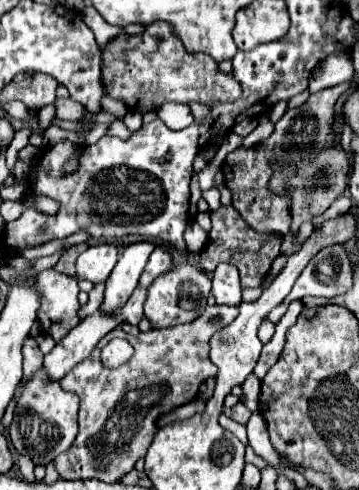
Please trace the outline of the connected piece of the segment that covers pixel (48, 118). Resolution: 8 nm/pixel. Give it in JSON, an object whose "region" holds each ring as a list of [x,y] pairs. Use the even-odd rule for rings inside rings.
{"region":[[[50,104],[50,106],[44,106],[42,110],[40,110],[40,116],[38,116],[38,128],[40,130],[46,130],[50,124],[52,124],[52,120],[54,120],[54,106]]]}

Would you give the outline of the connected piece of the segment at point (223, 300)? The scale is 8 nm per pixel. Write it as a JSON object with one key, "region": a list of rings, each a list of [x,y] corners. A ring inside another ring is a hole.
{"region":[[[218,264],[218,268],[212,274],[212,294],[218,304],[238,306],[242,302],[242,286],[236,266]]]}

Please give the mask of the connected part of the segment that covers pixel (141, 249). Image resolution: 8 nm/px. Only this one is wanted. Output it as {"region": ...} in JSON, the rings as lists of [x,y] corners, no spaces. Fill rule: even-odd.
{"region":[[[148,240],[134,242],[124,248],[122,256],[118,258],[116,268],[106,280],[106,296],[104,296],[100,310],[112,312],[124,306],[124,300],[128,300],[128,294],[132,294],[132,290],[138,286],[138,278],[154,248],[156,244]]]}

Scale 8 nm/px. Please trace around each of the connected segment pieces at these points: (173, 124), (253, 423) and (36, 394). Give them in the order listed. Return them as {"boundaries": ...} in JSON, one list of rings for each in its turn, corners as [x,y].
{"boundaries":[[[[164,102],[156,110],[158,118],[170,128],[170,130],[182,130],[194,122],[194,116],[186,104],[178,102]]],[[[254,412],[250,416],[246,428],[248,428],[248,442],[254,448],[254,452],[258,456],[262,456],[272,468],[278,468],[280,466],[280,456],[278,456],[278,452],[274,450],[270,438],[268,438],[268,428],[266,428],[266,422],[264,422],[262,414]]],[[[44,368],[36,370],[32,378],[26,380],[20,398],[16,400],[16,416],[8,428],[16,452],[30,458],[34,464],[46,466],[58,454],[68,450],[78,430],[78,402],[78,396],[72,392],[64,392],[58,382],[48,378]]]]}

